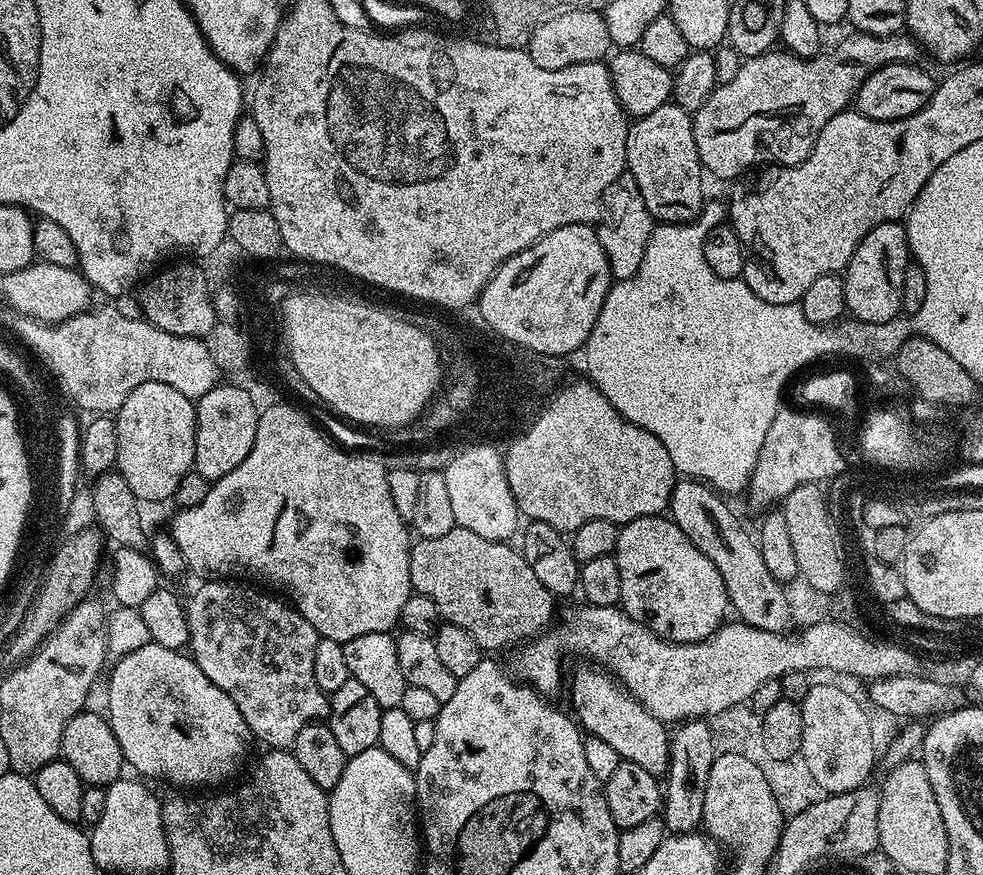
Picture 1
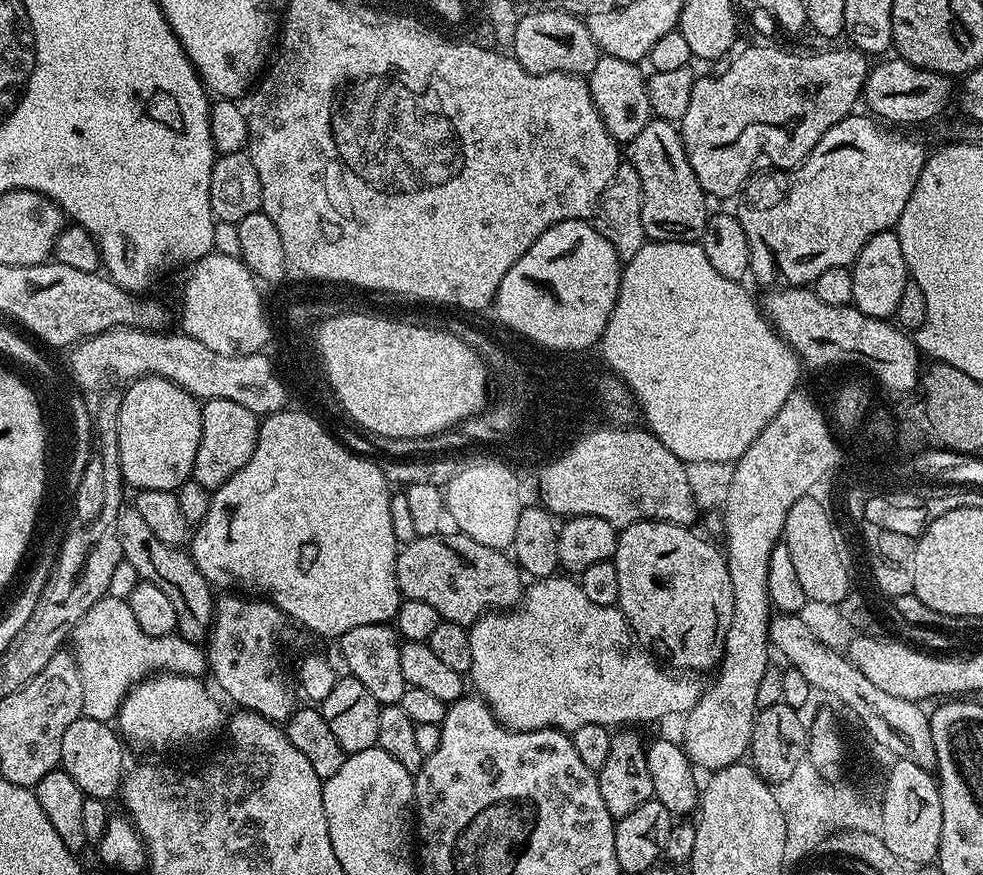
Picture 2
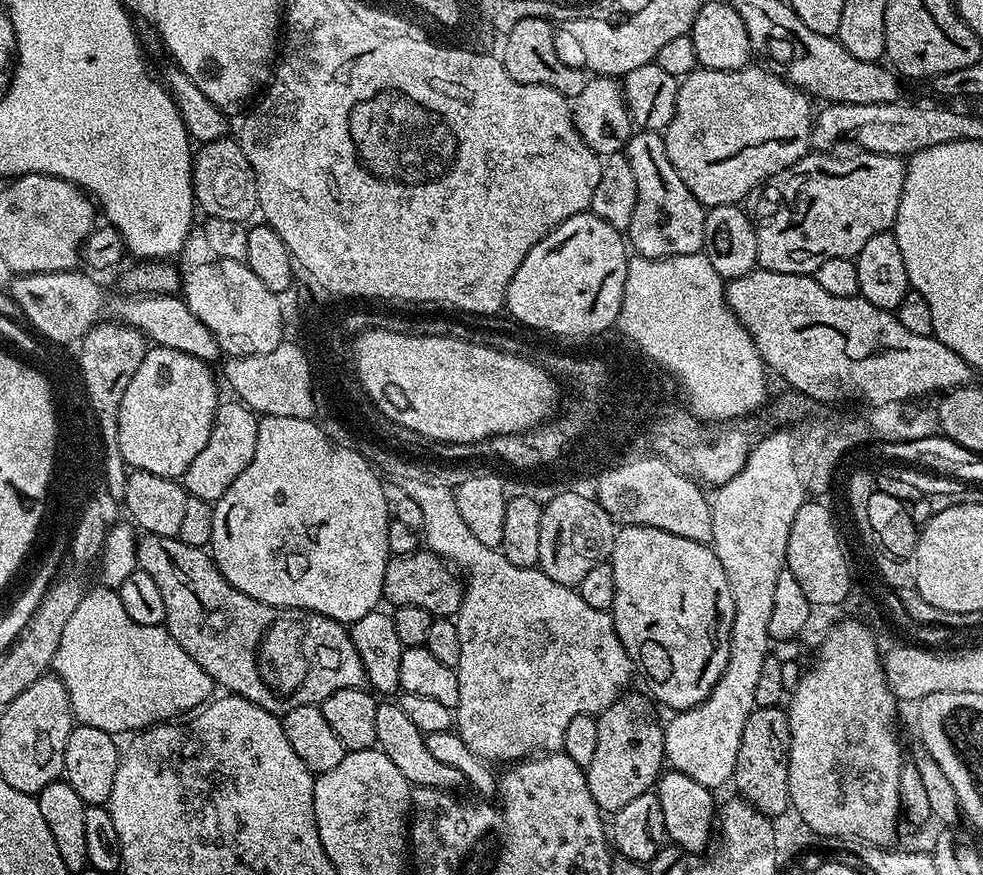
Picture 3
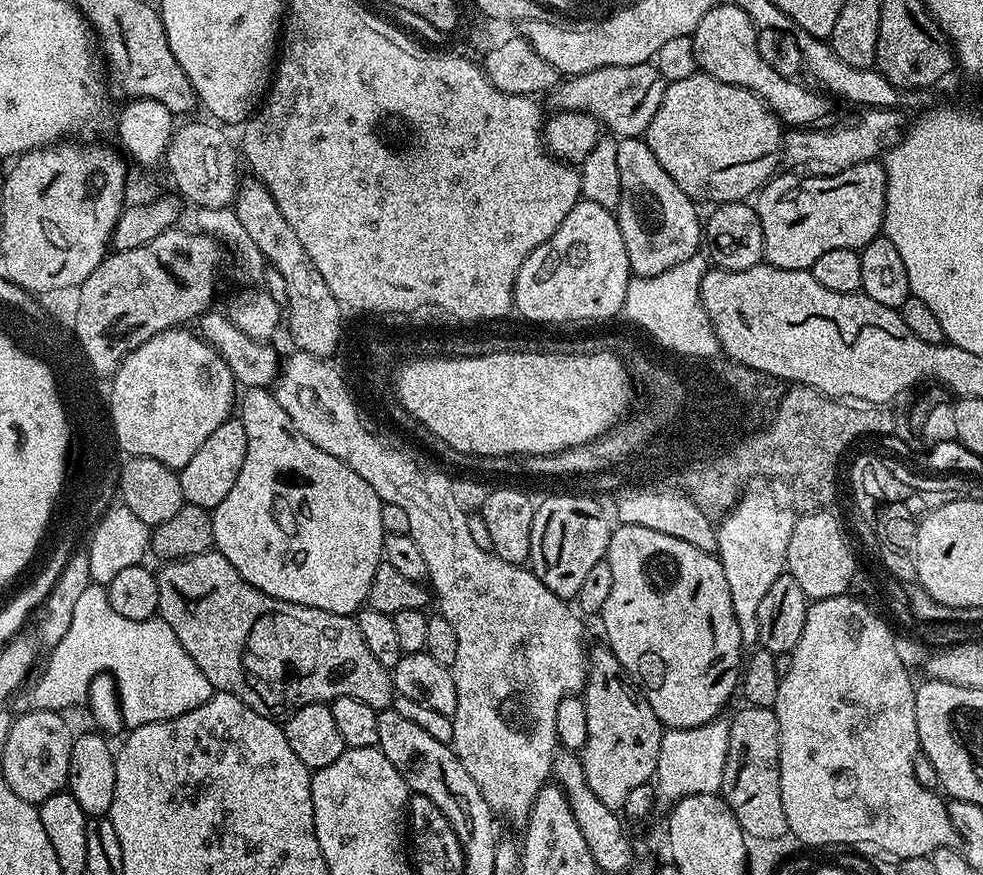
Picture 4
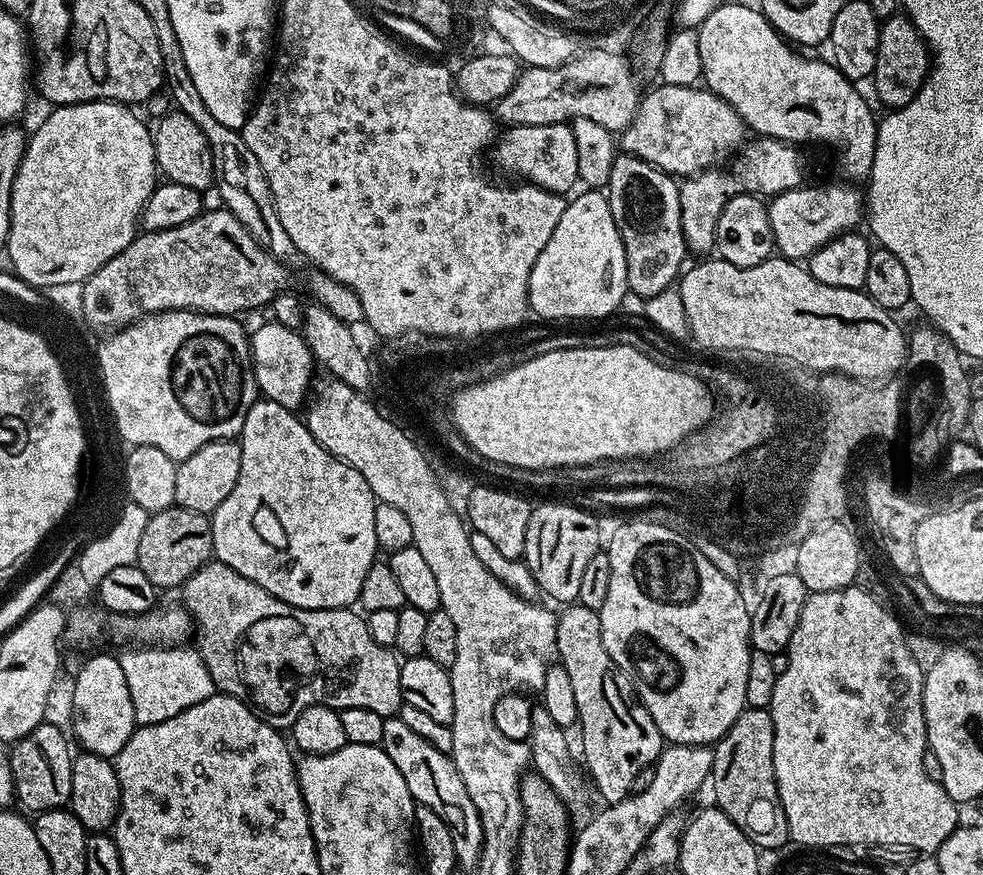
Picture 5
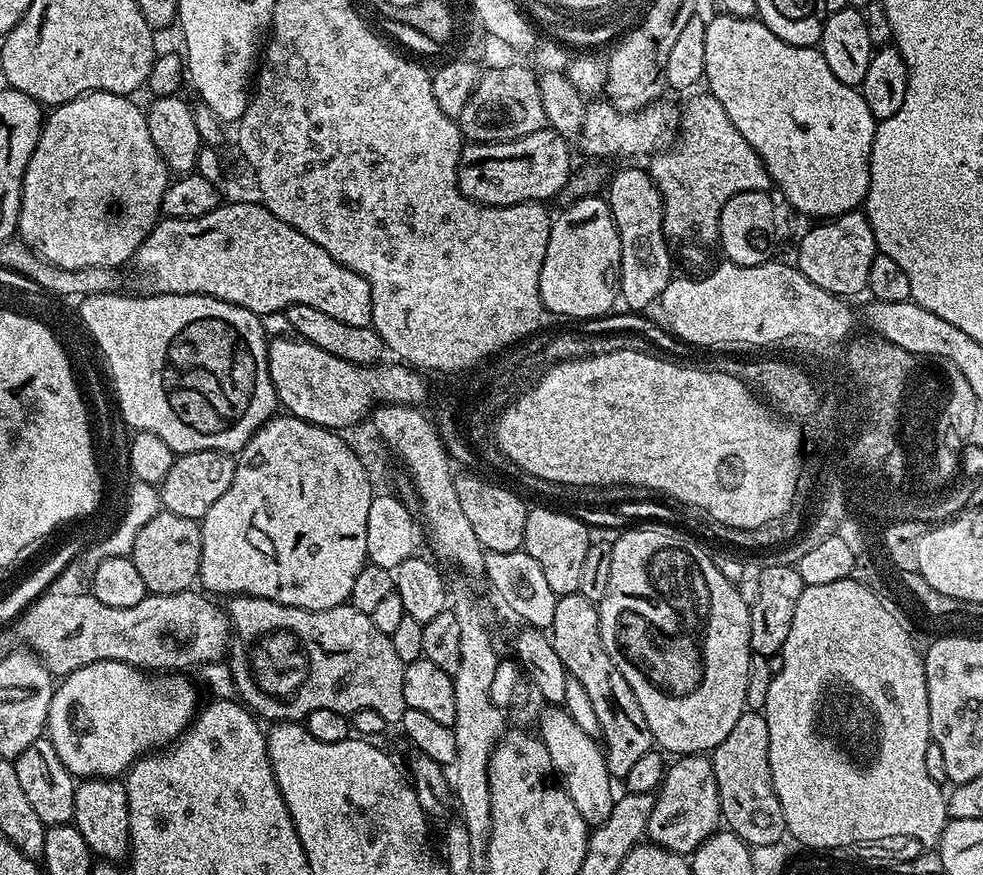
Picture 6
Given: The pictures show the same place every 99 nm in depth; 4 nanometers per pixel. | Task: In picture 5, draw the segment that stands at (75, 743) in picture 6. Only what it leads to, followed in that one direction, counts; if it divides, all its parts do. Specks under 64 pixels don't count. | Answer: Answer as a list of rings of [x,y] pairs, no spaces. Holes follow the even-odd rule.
[[[113,655],[113,657],[112,656],[92,656],[92,657],[90,657],[89,660],[86,661],[85,664],[81,666],[80,673],[78,673],[76,676],[76,685],[74,685],[72,688],[72,732],[73,733],[71,732],[71,735],[74,737],[74,740],[75,740],[74,735],[76,735],[77,742],[81,744],[79,747],[81,749],[83,749],[83,751],[85,751],[85,752],[93,752],[94,754],[98,754],[99,756],[107,756],[109,758],[114,758],[115,756],[117,756],[118,753],[120,753],[120,751],[122,750],[122,746],[126,746],[126,742],[129,740],[129,738],[131,738],[133,732],[136,731],[137,727],[138,727],[138,723],[135,718],[134,703],[131,701],[130,690],[127,688],[127,684],[126,684],[126,675],[124,675],[122,672],[122,666],[120,665],[119,659],[117,659],[117,657],[115,655]]]

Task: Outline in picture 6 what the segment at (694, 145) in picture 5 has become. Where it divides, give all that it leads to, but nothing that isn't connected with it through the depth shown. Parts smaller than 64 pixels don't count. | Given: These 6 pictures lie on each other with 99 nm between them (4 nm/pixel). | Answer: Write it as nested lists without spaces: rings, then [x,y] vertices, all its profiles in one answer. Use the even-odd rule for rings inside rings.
[[[600,98],[593,99],[584,110],[582,141],[584,140],[585,150],[592,156],[644,156],[643,158],[648,158],[671,147],[679,129],[681,113],[678,108],[667,104],[666,101],[667,99],[661,98],[652,104],[647,104],[645,108],[637,112],[617,112],[611,103]]]

